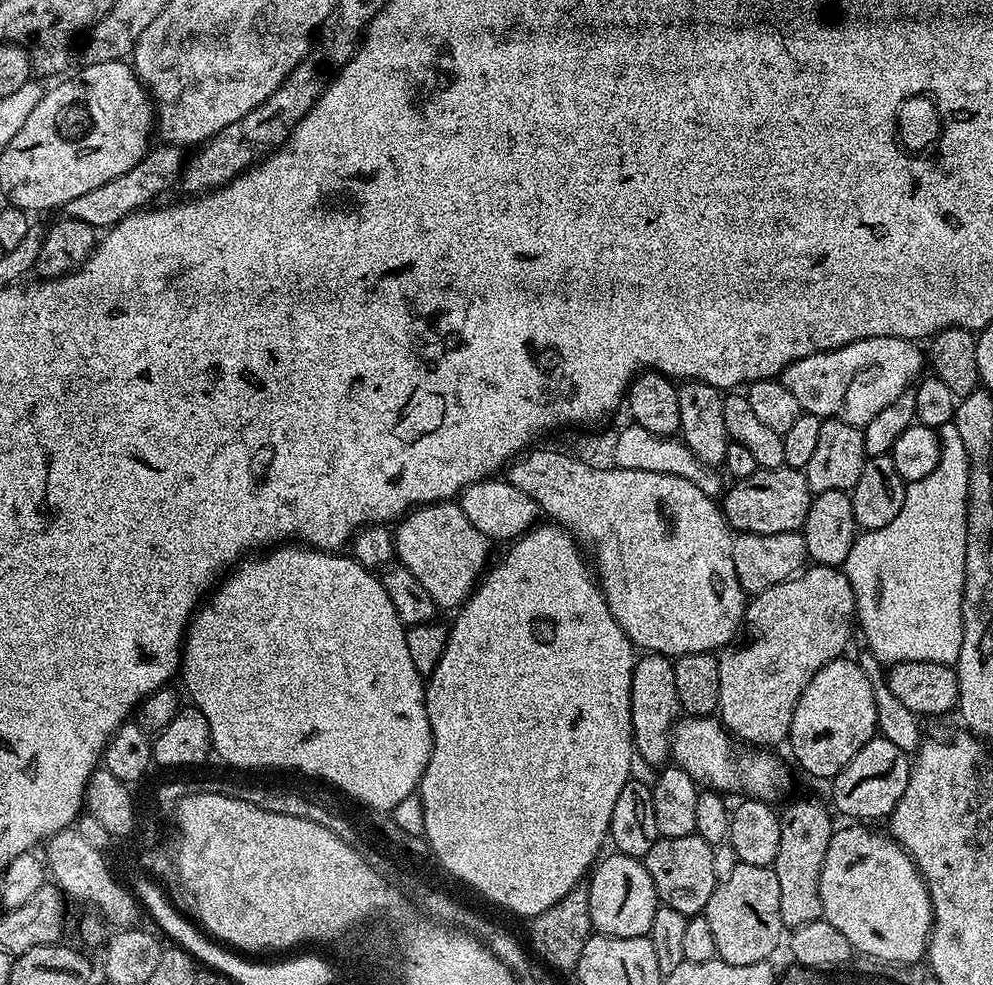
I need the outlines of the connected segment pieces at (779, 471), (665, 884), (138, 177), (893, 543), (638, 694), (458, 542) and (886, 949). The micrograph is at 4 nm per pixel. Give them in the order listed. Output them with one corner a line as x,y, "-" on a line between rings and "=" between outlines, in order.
761,468
750,478
737,480
723,493
722,511
737,533
782,534
801,531
812,505
807,475
799,468
=
695,834
682,838
661,836
659,840
654,842
654,846
650,846
650,850
642,858
642,863
654,882
656,899
663,907
678,910
678,914
686,917
699,916
703,913
704,907
710,902
710,894
714,894
718,883
718,878
714,874
713,845
708,844
701,836
=
167,142
158,144
149,149
147,155
132,167
126,174
119,175
111,182
106,182
81,197
74,198
63,207
63,213
69,218
84,221
88,225
98,229
106,230
117,224
122,217
128,216
132,211
147,207
156,197
177,185
183,173
186,156
182,154
183,149
179,145
=
953,423
938,429
940,434
940,457
938,466
926,474
926,478
918,478
911,481
905,487
902,510
898,515
878,530
864,530
856,537
856,541
850,546
850,554
842,565
842,571
848,576
852,589
856,595
856,615
858,617
858,628
864,631
868,639
868,648
880,660
885,660
885,665
891,666
903,660
925,660
926,662
942,662
943,664
955,665
958,654
962,650
962,586
964,585
964,571
966,570
966,506
968,505
968,454
966,445
958,435
956,425
=
648,652
637,659
630,682
630,710
635,755
648,764
667,765
672,755
671,731
682,712
678,685
674,683
674,663
669,657
=
456,502
421,504
413,508
395,525
394,539
399,563
426,586
426,594
441,609
459,609
490,564
488,536
470,526
470,518
462,514
=
852,822
847,825
849,828
837,827
830,838
830,846
826,846
826,862
822,862
822,874
820,875
820,897
822,898
822,910
824,911
823,919
834,926
834,930
839,930
850,942
857,953
865,952
873,961
887,962
895,966
911,966
919,964
925,959
928,950
928,938
932,934
932,899
928,893
928,887
921,876
920,871
916,868
916,863
912,861
906,849
889,835
875,832
875,827
865,826
860,822

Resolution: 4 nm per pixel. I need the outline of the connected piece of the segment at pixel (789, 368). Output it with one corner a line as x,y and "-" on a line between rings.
903,335
875,336
841,348
815,352
787,364
782,382
786,390
798,398
803,411
819,416
821,420
841,420
863,429
874,414
890,406
894,398
909,391
921,379
926,356
912,340
915,339

